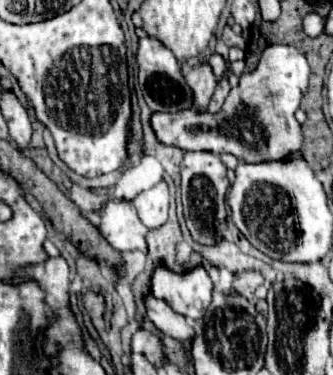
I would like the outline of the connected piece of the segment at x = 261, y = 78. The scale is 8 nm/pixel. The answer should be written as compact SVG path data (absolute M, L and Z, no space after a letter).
M268 46L254 72L242 74L240 84L230 90L218 114L154 112L150 116L156 138L166 146L182 150L210 150L214 154L234 154L240 162L256 164L260 160L302 158L302 128L294 118L300 100L308 88L310 66L296 46Z

